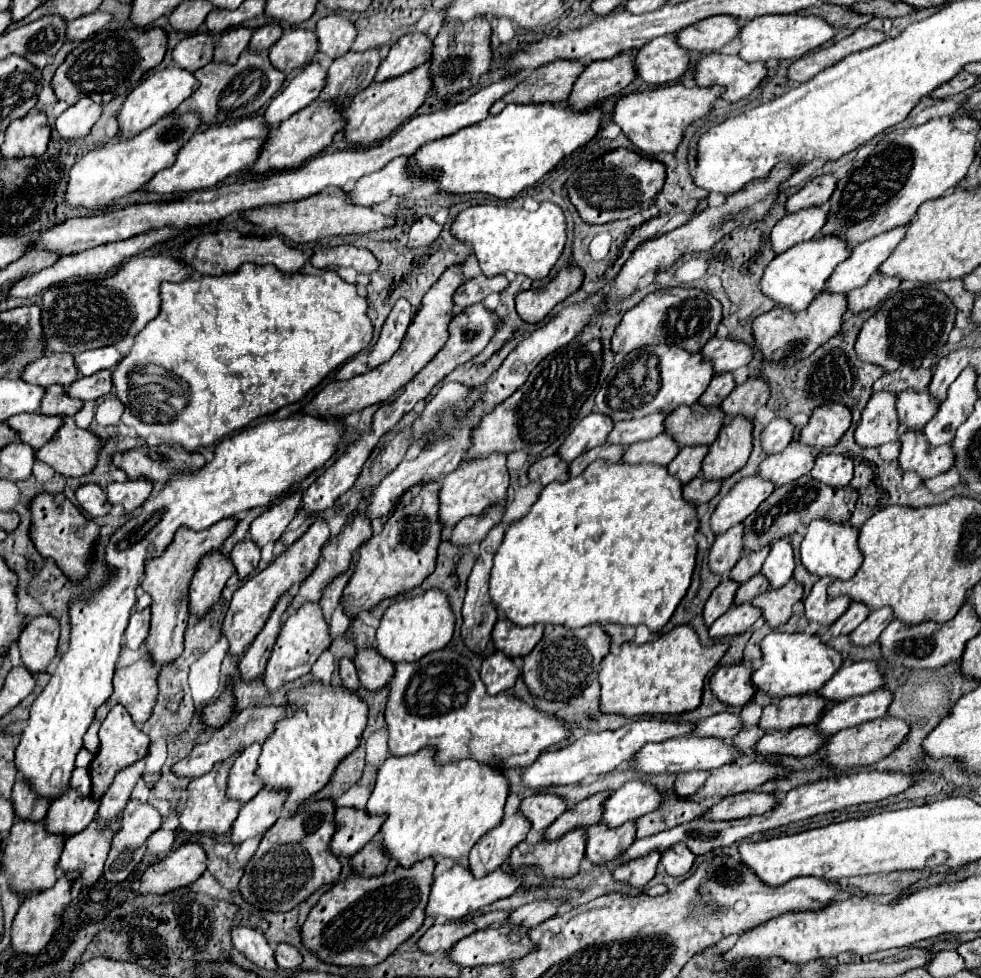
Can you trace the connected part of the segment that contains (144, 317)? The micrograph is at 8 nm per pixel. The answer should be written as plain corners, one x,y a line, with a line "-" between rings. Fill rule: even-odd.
150,256
150,258
130,258
126,262
126,266
120,266
118,272
114,272
112,276
102,276
100,280
98,278
86,278
84,282
82,280
72,280
72,282
64,282
64,284
58,284
58,286
52,286
48,288
44,294
42,294
42,328
44,328
44,346
46,346
46,352
68,352
68,354
80,354
84,350
94,350
94,348
102,348
102,346
110,346
110,344
116,344
120,342
124,336
136,336
150,320
154,320
160,312
160,284
164,280
168,282
182,282
186,278
186,272
190,268
180,264
176,258
172,256

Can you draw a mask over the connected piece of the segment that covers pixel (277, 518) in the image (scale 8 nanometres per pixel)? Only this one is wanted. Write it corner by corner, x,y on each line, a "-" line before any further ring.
292,492
290,496
282,498
280,502
272,504
266,512
262,512
250,526
250,536
258,546
268,542
276,542
290,520
296,516
296,510
302,502
302,492

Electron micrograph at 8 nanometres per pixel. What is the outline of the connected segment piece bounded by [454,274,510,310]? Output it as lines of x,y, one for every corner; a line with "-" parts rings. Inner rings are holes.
484,274
468,280
468,282
462,282
458,286
458,290
454,292
454,304
456,308
466,308
466,306
472,306
472,304
478,304
478,302
484,302
484,298
492,292
502,292
508,288
508,278
506,276
492,276
492,278
486,278

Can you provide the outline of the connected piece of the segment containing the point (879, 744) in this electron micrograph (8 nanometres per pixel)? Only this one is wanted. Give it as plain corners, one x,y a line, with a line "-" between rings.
884,716
884,718
876,718
870,722
864,722
860,726
854,728
846,728
836,732
834,736
830,736
830,740
826,742
826,754
828,754
828,762
836,768
846,768
846,766
870,766
880,762
882,758
886,758
890,752
896,750
896,746
900,746
908,736
910,726
904,724
902,718
896,716

